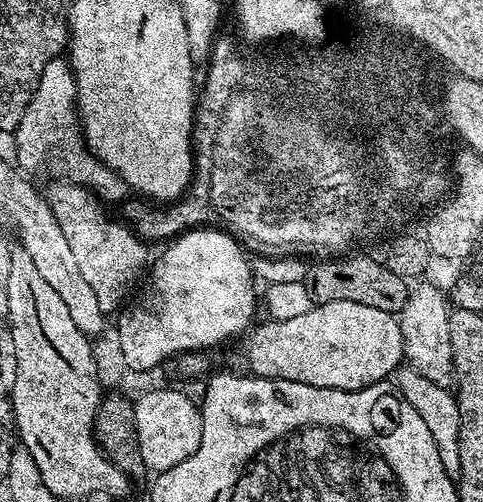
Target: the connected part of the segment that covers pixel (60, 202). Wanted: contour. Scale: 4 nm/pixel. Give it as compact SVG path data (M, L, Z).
M68 180L53 181L57 182L51 183L49 190L47 189L49 207L51 212L55 212L55 220L59 220L59 228L63 228L63 236L67 236L67 245L71 247L71 253L75 256L79 269L87 280L87 285L93 289L96 298L99 299L99 308L103 308L107 312L120 311L126 299L134 293L133 285L137 281L140 283L146 273L147 263L151 258L151 254L145 251L146 243L125 222L116 217L108 218L105 215L106 207L103 205L102 199L93 190Z

